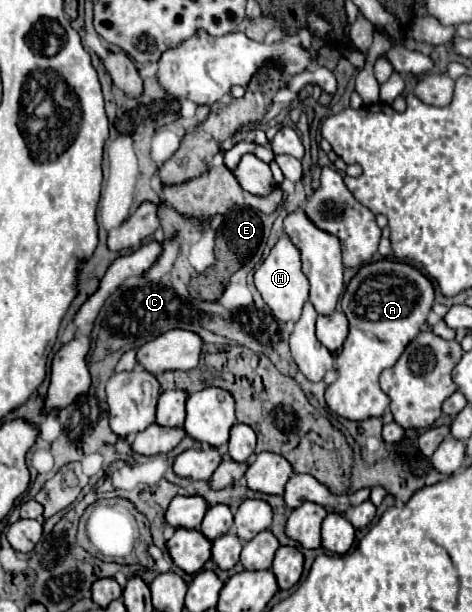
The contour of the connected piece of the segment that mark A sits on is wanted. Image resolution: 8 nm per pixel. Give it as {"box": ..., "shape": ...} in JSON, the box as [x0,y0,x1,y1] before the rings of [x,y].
{"box":[326,259,434,419],"shape":[[[392,259],[366,263],[358,269],[342,295],[342,311],[350,321],[350,333],[336,355],[340,377],[326,389],[328,407],[346,419],[382,417],[388,395],[380,389],[380,373],[404,353],[406,345],[422,331],[434,305],[434,285],[416,267]]]}

